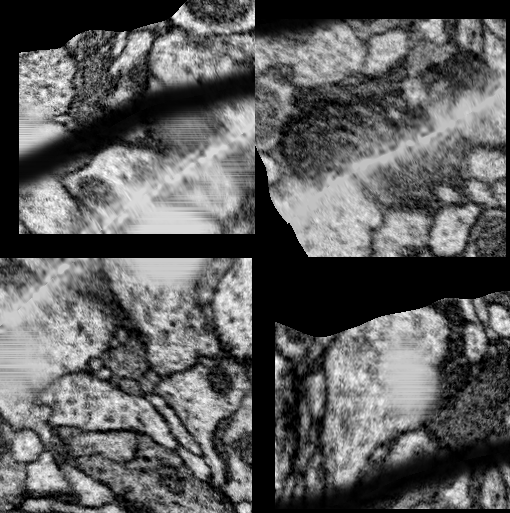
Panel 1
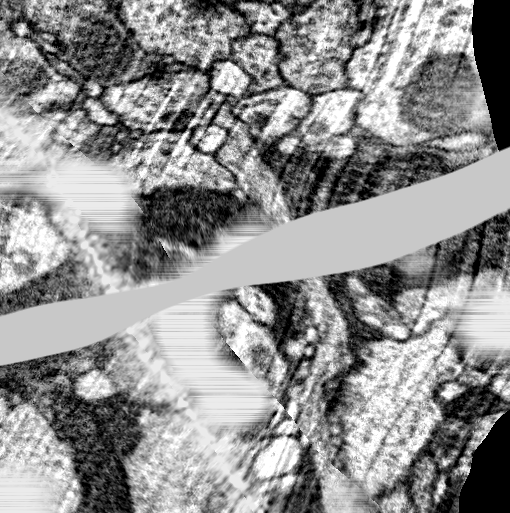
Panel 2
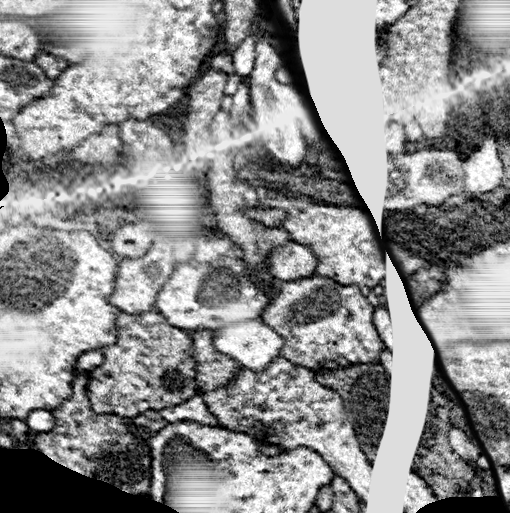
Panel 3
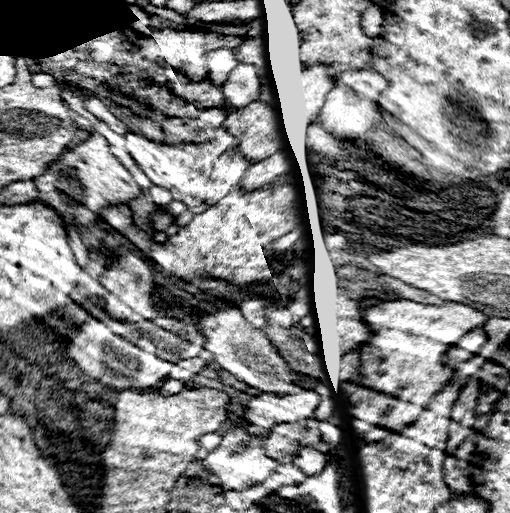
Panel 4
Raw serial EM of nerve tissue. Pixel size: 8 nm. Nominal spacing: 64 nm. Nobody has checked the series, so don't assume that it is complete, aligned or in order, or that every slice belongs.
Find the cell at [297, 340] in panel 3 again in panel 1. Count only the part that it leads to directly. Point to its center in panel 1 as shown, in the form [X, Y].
[93, 404]

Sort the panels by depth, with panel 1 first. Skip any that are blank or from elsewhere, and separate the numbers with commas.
1, 4, 2, 3

